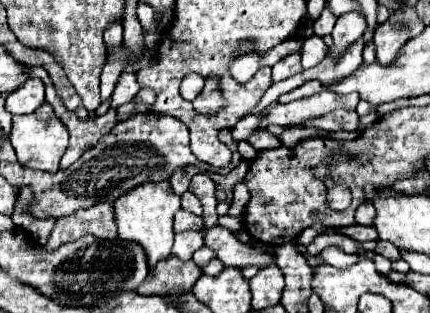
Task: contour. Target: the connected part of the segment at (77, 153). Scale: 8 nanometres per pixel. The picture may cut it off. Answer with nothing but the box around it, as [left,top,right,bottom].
[29,68,117,168]

